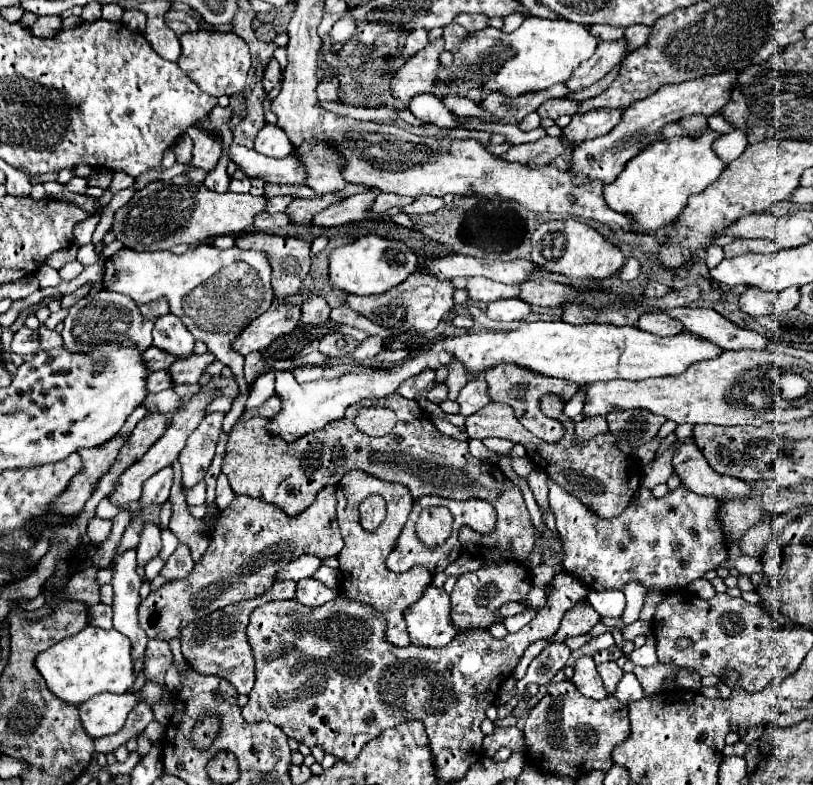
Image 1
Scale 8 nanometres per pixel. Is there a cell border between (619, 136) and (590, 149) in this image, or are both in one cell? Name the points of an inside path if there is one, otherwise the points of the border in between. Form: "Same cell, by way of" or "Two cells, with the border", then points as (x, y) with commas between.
Same cell, by way of (604, 142)

